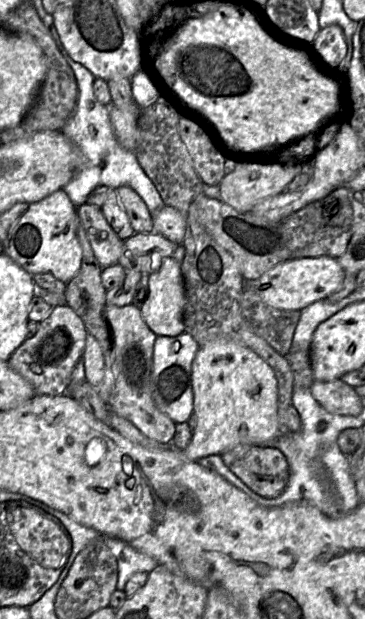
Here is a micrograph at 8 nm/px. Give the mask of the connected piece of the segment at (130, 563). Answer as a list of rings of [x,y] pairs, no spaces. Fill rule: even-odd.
[[[105,537],[104,540],[117,559],[117,590],[124,591],[127,581],[133,574],[137,572],[150,573],[158,566],[158,562],[154,558],[136,550],[123,540],[114,537]]]

